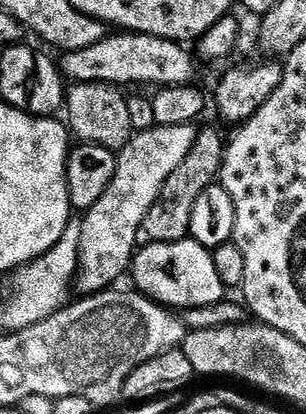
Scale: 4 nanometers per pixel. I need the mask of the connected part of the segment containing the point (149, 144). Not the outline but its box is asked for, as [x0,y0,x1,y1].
[101,124,199,225]

